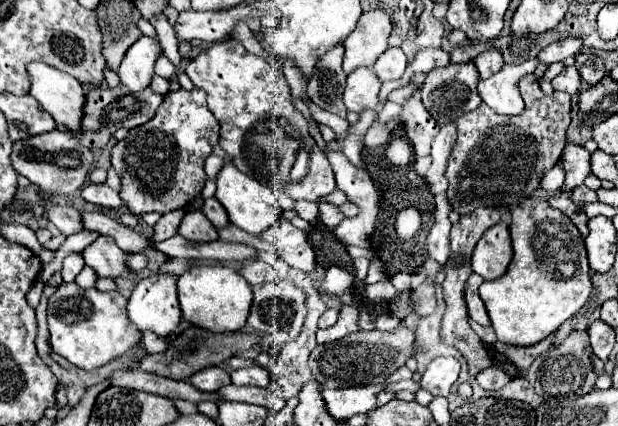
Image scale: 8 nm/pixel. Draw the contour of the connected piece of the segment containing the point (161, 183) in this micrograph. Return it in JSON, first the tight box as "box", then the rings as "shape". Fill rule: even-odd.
{"box":[111,88,219,216],"shape":[[[181,88],[169,92],[155,116],[147,124],[129,130],[127,138],[119,140],[111,150],[111,166],[121,178],[121,200],[135,216],[187,208],[205,186],[203,164],[217,142],[219,122],[207,108],[205,90]]]}

